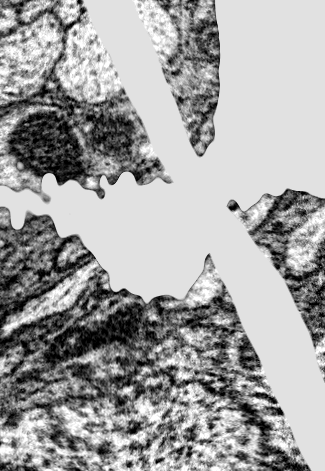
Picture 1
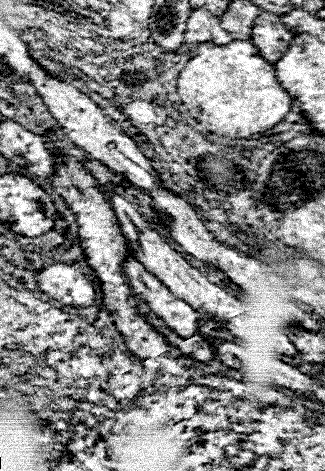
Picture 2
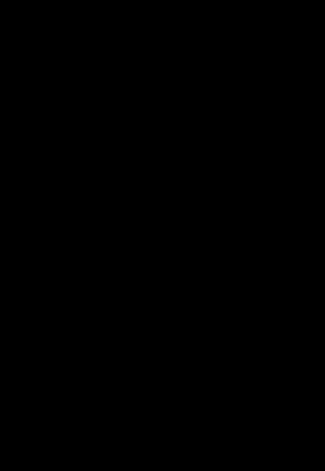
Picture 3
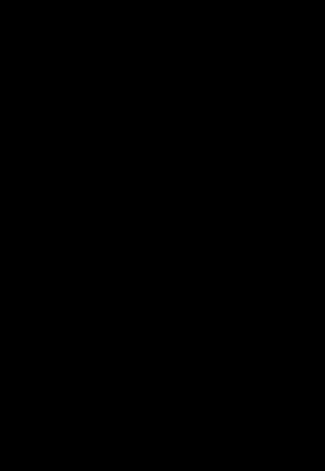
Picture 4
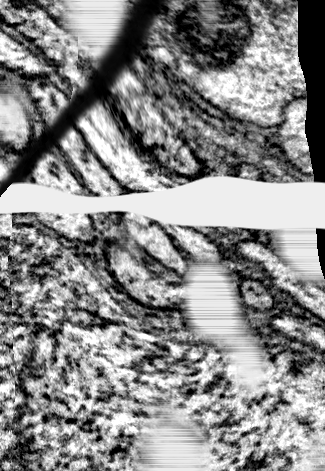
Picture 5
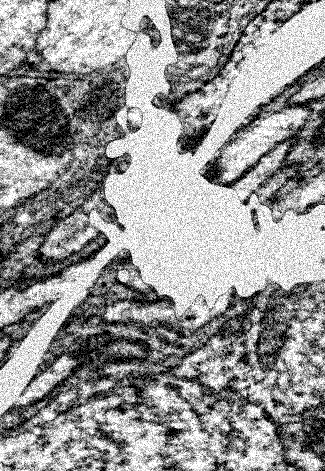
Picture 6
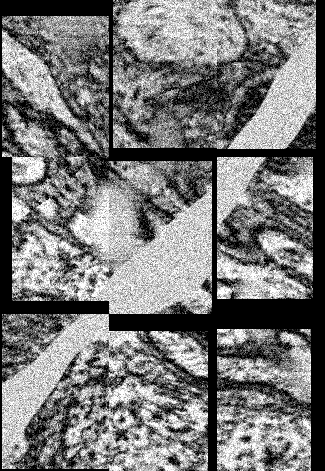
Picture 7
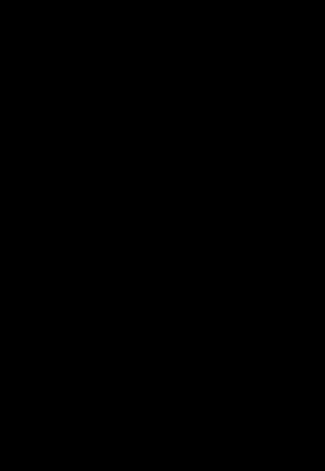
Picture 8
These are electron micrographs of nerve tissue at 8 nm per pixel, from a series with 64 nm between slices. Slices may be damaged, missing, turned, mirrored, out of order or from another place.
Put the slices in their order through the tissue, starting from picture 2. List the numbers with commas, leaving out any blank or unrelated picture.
2, 7, 5, 1, 6

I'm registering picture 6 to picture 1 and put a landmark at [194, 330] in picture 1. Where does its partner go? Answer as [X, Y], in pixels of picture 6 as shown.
[223, 334]

